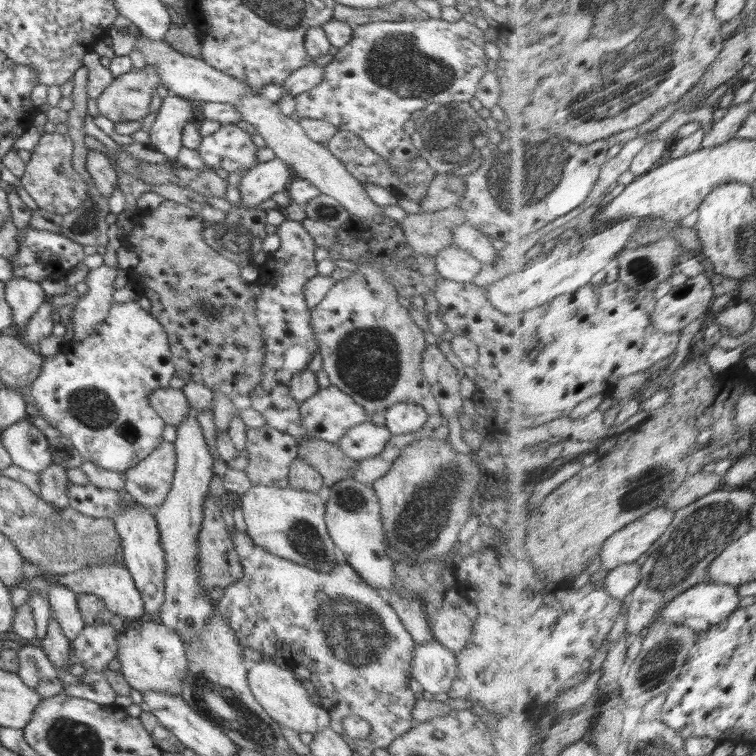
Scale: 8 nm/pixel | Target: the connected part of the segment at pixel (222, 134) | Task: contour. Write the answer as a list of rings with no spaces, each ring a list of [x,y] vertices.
[[[232,123],[222,125],[218,132],[201,138],[197,152],[212,170],[245,173],[253,169],[258,150],[251,136]]]

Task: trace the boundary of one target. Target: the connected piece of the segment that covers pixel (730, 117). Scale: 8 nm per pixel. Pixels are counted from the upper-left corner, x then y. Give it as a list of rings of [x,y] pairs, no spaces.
[[[749,102],[734,107],[707,133],[701,149],[715,148],[716,146],[724,145],[726,142],[738,139],[738,132],[750,114],[754,114],[754,110]]]

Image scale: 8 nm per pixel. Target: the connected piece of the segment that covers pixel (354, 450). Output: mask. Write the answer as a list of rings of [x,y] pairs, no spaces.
[[[368,419],[364,423],[350,427],[337,445],[346,456],[359,461],[380,454],[391,435],[385,426],[378,426]]]

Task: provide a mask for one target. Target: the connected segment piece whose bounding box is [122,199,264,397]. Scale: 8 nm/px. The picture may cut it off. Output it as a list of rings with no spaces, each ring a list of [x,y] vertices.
[[[164,200],[154,209],[132,212],[132,226],[122,237],[123,247],[136,253],[140,262],[128,274],[130,282],[150,300],[149,313],[163,326],[170,343],[176,377],[196,382],[227,397],[250,396],[261,382],[264,362],[262,326],[256,318],[255,298],[240,276],[240,267],[206,245],[202,237],[203,218],[185,204]]]

